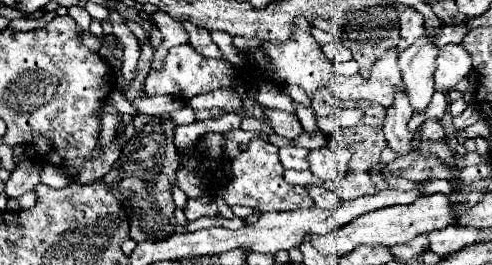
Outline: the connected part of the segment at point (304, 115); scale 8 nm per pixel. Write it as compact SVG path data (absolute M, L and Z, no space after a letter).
M295 102L295 108L297 108L297 118L299 118L299 122L301 122L303 130L305 130L305 132L309 132L309 134L315 134L315 132L319 132L319 126L317 126L317 116L315 116L315 112L313 112L311 108L305 108L305 106L297 104L297 102Z

